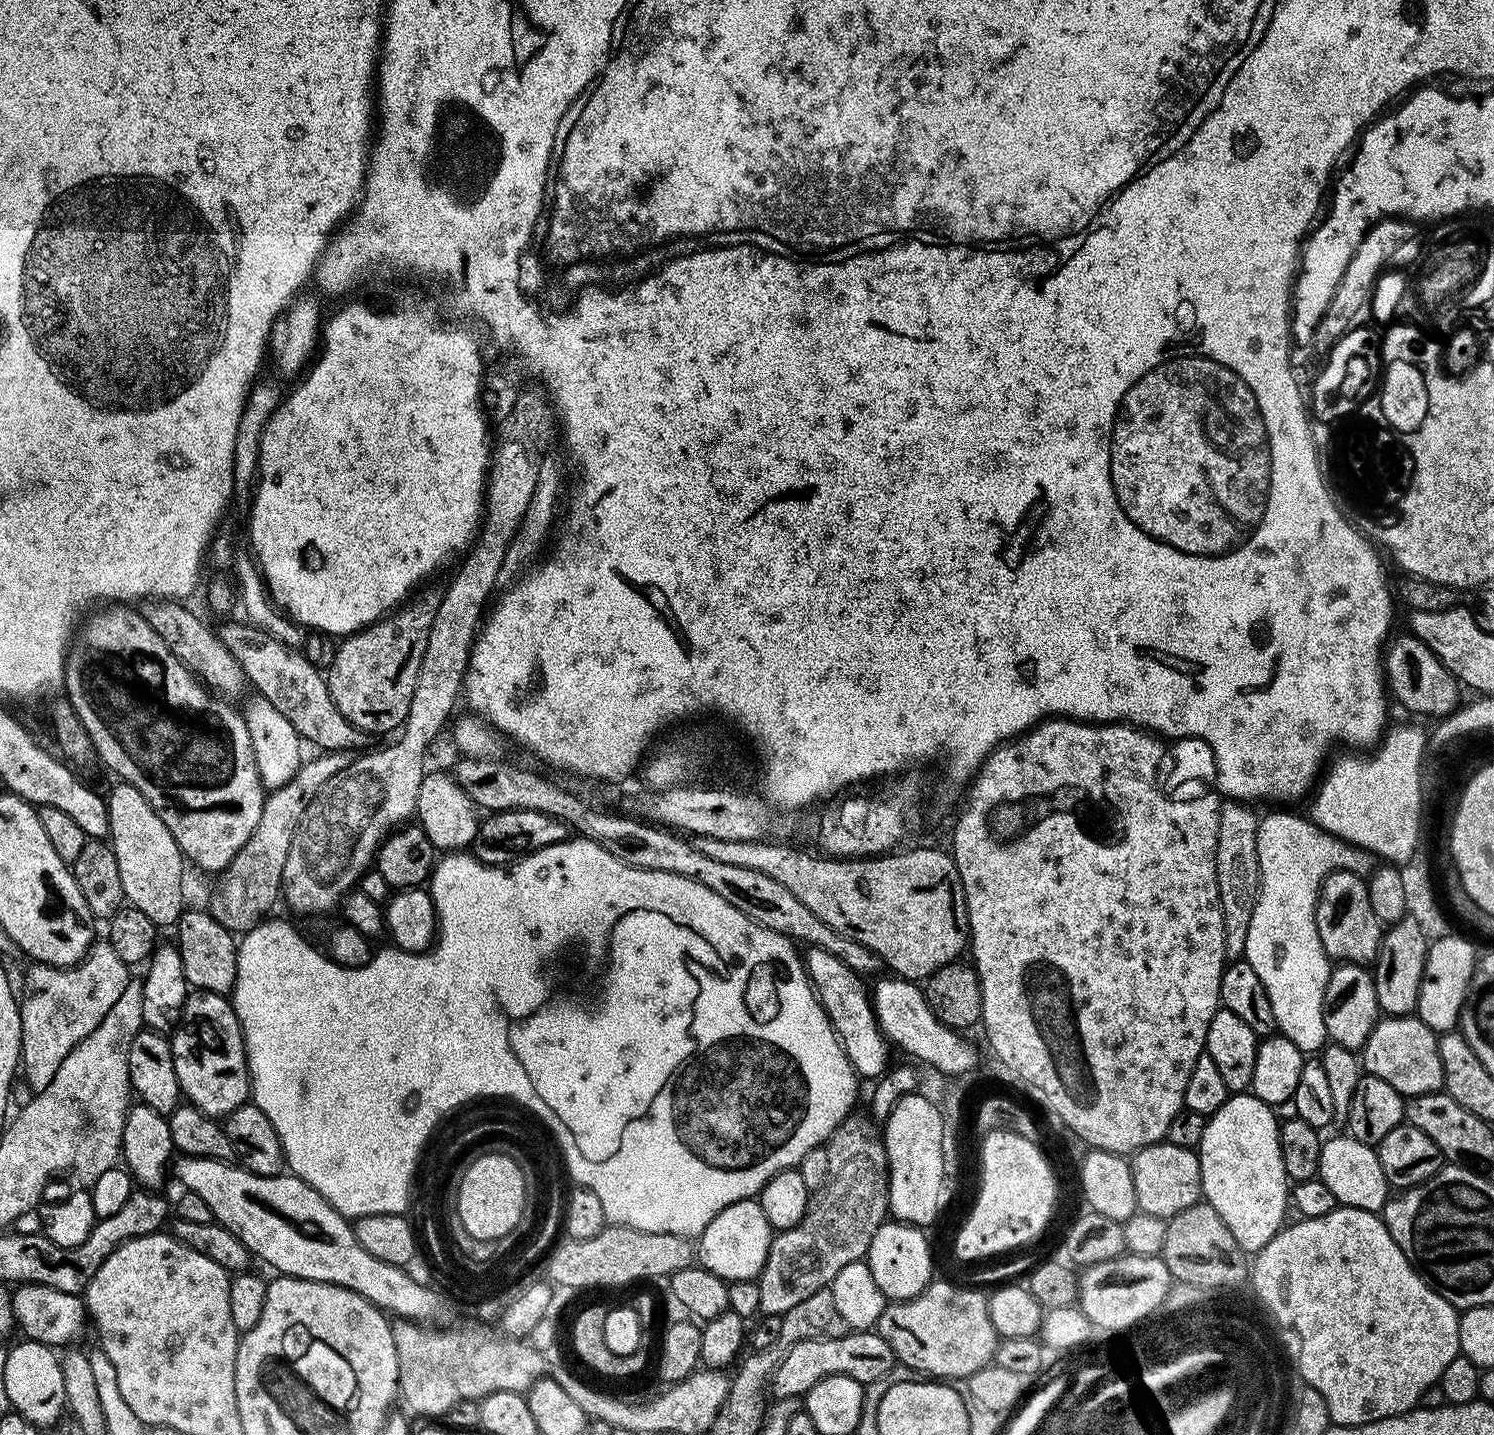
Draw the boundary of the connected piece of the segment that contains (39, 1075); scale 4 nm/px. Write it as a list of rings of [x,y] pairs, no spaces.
[[[100,938],[88,955],[71,968],[33,963],[25,974],[25,990],[20,1005],[20,1063],[22,1076],[35,1093],[50,1086],[62,1058],[82,1042],[110,1014],[130,979],[130,965],[118,958],[114,946]]]

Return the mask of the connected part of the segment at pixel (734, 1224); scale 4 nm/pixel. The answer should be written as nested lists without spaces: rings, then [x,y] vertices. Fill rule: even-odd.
[[[753,1198],[734,1202],[730,1206],[726,1206],[726,1210],[719,1212],[710,1222],[710,1226],[706,1226],[706,1230],[700,1233],[698,1237],[699,1267],[710,1270],[714,1274],[718,1274],[718,1278],[729,1282],[733,1280],[756,1280],[761,1270],[766,1266],[766,1258],[770,1254],[773,1235],[773,1226],[766,1218],[766,1213],[762,1211],[759,1199]]]

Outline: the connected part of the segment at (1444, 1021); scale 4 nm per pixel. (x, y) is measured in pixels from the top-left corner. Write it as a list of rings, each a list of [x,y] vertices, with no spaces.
[[[1449,934],[1435,937],[1428,945],[1422,986],[1418,990],[1416,1012],[1420,1021],[1437,1034],[1451,1032],[1460,1023],[1460,1012],[1478,963],[1478,951],[1464,936]]]

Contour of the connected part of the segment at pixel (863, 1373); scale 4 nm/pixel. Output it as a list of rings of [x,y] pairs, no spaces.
[[[852,1330],[842,1338],[829,1340],[807,1340],[798,1342],[784,1355],[770,1381],[770,1392],[782,1399],[791,1396],[803,1398],[822,1378],[845,1376],[854,1378],[854,1382],[867,1385],[886,1375],[897,1363],[894,1350],[890,1350],[890,1342],[882,1338],[875,1330]]]

